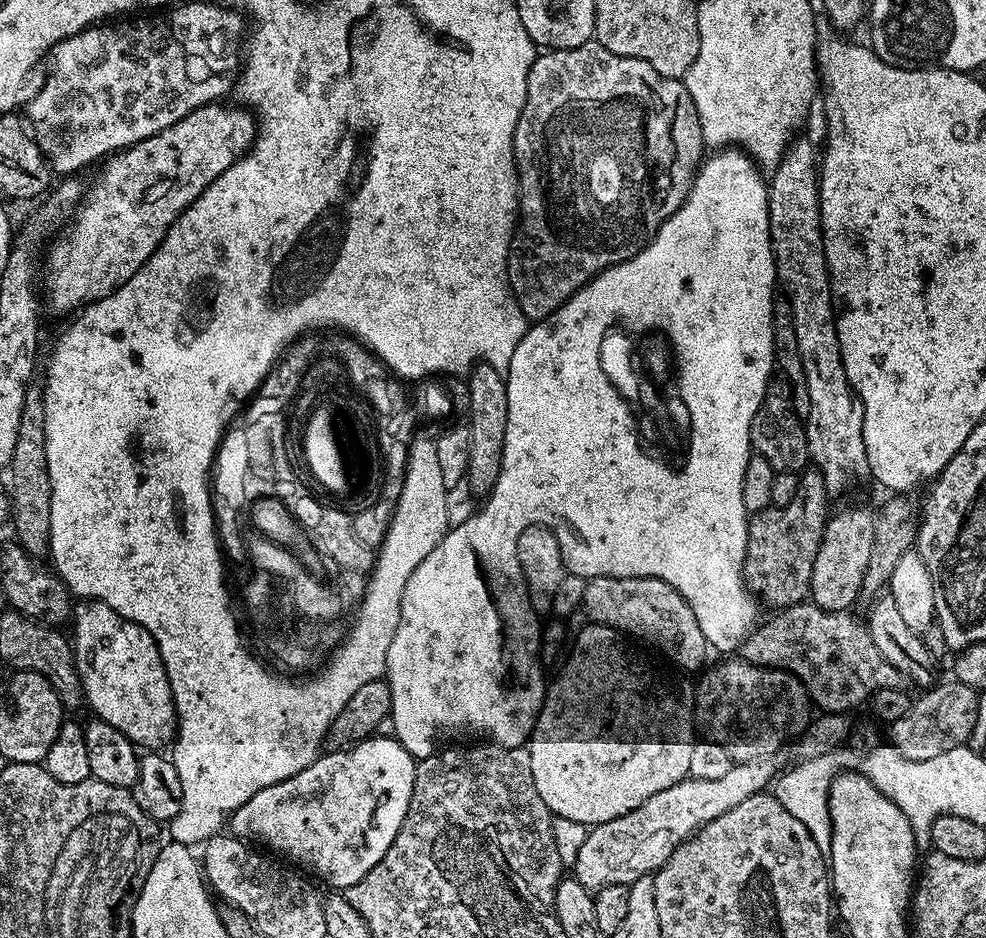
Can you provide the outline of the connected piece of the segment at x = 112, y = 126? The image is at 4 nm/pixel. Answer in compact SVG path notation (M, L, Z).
M188 2L180 4L184 12L173 7L169 11L169 16L164 16L161 20L140 20L137 24L132 24L129 28L100 28L104 26L89 26L76 36L71 36L56 45L50 53L52 60L52 73L48 76L48 81L36 92L36 97L28 104L28 120L30 125L30 135L44 153L44 159L48 161L51 171L64 172L62 174L74 174L78 168L90 163L91 156L99 154L100 150L112 154L117 151L117 144L124 146L124 141L133 140L134 143L140 139L136 129L128 128L138 120L157 116L162 120L166 113L169 114L169 123L178 122L186 118L196 108L203 108L206 104L219 101L220 96L224 96L232 88L232 83L236 80L236 71L241 67L242 60L232 60L232 48L228 48L228 40L232 40L232 32L236 32L236 16L224 16L224 12L216 12L216 3L212 8L191 8Z

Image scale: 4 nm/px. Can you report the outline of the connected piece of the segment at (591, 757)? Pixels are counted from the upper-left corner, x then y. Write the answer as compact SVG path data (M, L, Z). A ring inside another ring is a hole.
M540 744L540 748L536 748L536 768L532 771L534 786L540 788L541 794L546 797L549 805L554 806L555 811L562 814L563 819L573 820L583 826L605 824L622 814L630 814L632 804L642 806L648 801L648 792L652 792L656 796L656 788L664 790L664 784L674 786L679 780L689 779L691 748L684 748L684 744L640 744L640 748L628 748L628 744ZM540 748L544 748L544 772L548 772L548 768L556 768L556 772L552 772L552 776L540 776Z

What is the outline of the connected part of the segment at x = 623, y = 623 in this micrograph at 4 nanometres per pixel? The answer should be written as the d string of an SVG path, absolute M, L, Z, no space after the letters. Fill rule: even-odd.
M606 576L591 577L582 594L584 612L591 623L615 628L625 637L645 640L656 648L672 664L680 668L705 667L704 659L710 653L710 645L694 610L682 598L677 588L653 576Z

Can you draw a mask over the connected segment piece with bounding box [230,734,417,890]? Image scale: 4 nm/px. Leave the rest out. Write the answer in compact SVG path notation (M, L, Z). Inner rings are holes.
M376 734L353 743L349 752L321 755L297 776L258 790L254 798L245 801L242 807L231 813L231 835L237 838L257 836L274 851L313 868L334 888L332 890L343 890L362 882L362 878L366 878L366 874L370 874L370 870L374 870L374 866L382 862L382 854L390 850L406 818L406 810L410 806L414 790L417 761L401 746L399 740L388 736Z

